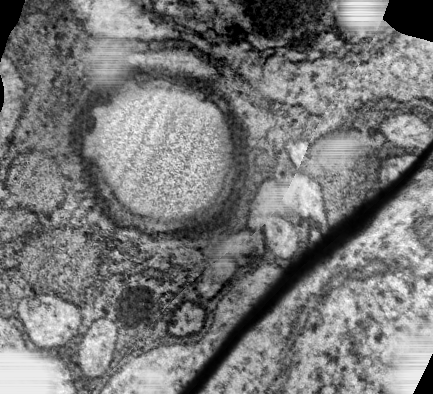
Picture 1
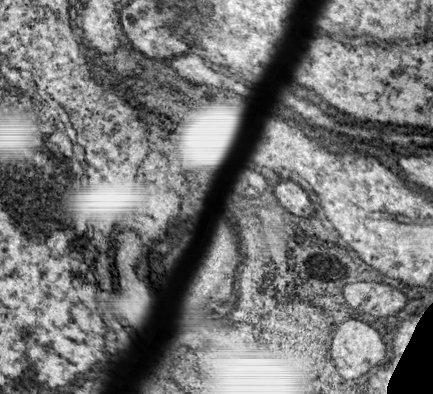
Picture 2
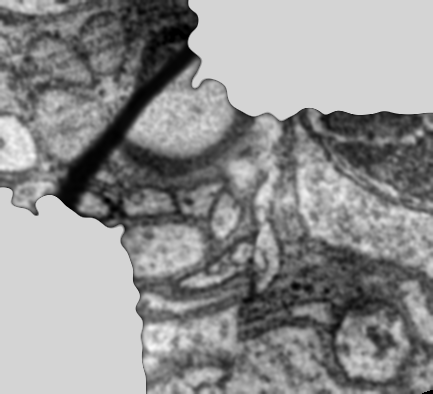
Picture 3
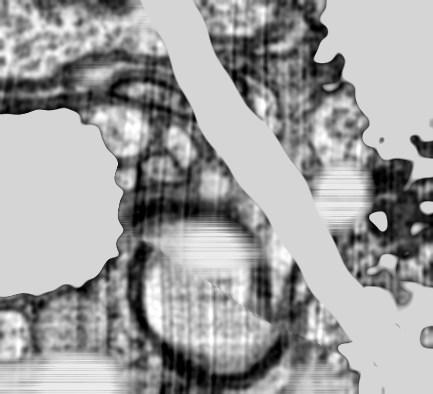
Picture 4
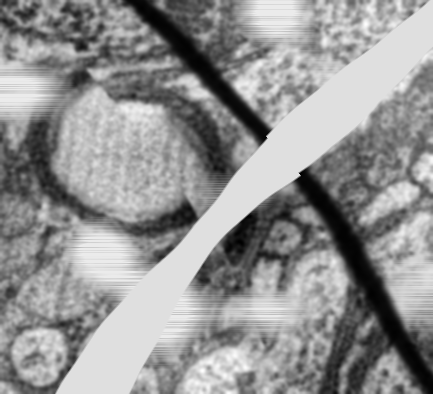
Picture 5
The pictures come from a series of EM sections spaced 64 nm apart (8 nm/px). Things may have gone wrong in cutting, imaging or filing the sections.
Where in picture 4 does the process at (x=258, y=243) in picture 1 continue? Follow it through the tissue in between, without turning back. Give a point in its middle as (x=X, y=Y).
(x=159, y=169)

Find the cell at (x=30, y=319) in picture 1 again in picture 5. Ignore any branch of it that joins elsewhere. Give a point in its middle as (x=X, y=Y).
(x=38, y=354)

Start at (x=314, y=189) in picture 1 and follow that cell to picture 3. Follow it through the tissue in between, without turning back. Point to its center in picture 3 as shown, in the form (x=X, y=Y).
(x=266, y=238)

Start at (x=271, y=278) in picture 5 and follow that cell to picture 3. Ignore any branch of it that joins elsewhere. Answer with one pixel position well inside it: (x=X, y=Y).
(x=143, y=201)

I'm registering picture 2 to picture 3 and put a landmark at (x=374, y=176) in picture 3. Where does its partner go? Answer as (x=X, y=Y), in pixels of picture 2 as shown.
(x=61, y=133)

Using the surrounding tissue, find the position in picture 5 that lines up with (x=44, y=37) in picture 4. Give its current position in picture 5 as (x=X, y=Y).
(x=394, y=374)

